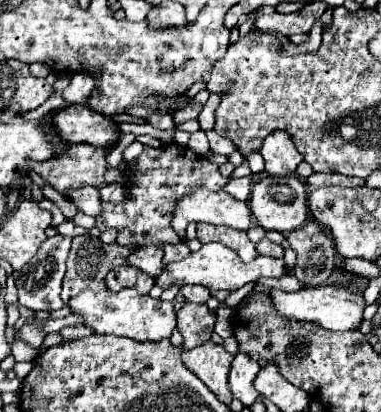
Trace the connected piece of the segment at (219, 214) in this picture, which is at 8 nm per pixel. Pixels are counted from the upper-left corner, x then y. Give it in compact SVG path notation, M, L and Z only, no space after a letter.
M205 188L195 190L179 198L173 218L173 228L177 234L185 236L185 228L189 222L209 222L223 224L235 230L249 230L251 226L251 210L247 202L235 200L227 192L211 192Z

